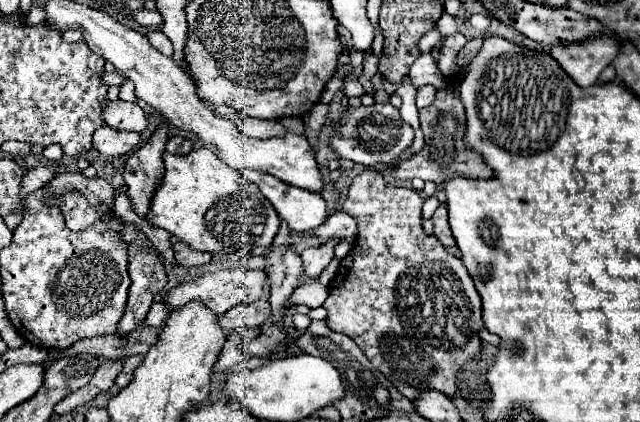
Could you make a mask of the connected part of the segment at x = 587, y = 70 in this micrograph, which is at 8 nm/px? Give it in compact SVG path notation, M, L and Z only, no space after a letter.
M601 35L583 43L555 45L549 53L579 87L591 87L619 53L619 43L611 35Z

